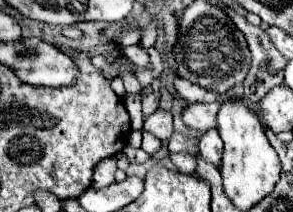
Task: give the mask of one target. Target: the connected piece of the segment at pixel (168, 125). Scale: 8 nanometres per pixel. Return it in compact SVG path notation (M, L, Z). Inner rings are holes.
M157 109L153 114L145 119L143 131L153 133L155 137L159 137L161 141L167 141L173 133L173 116L169 111Z

